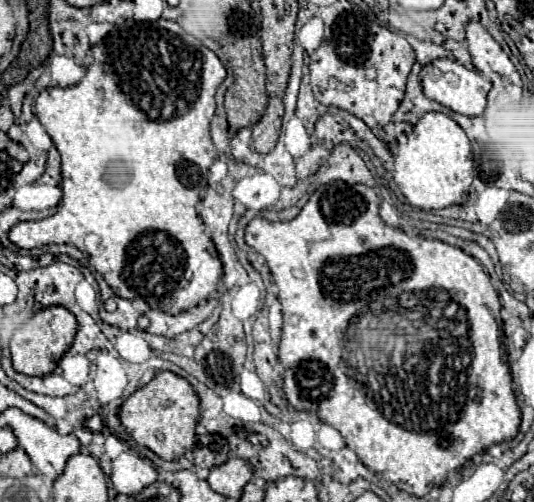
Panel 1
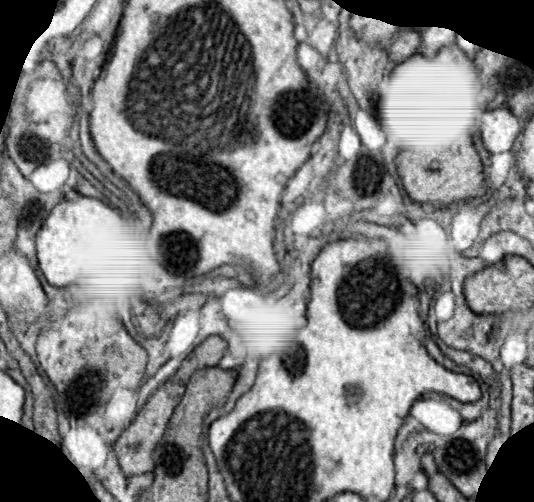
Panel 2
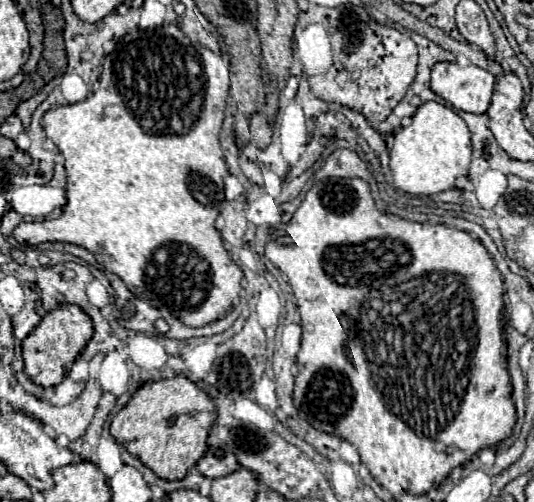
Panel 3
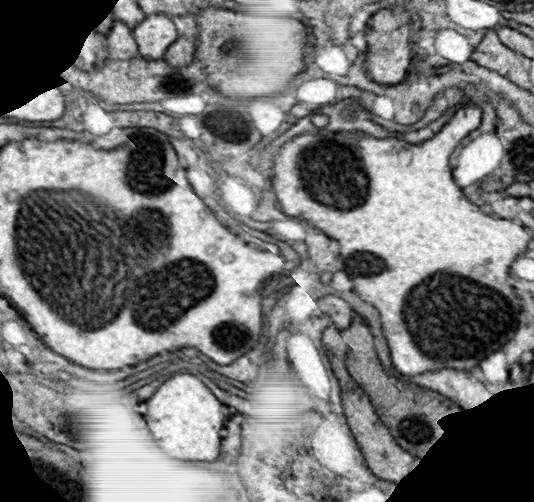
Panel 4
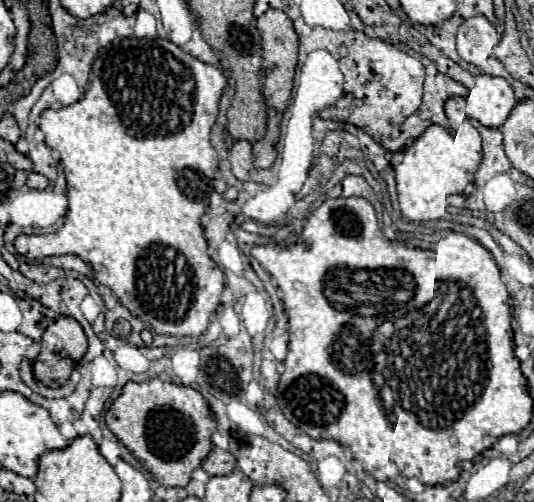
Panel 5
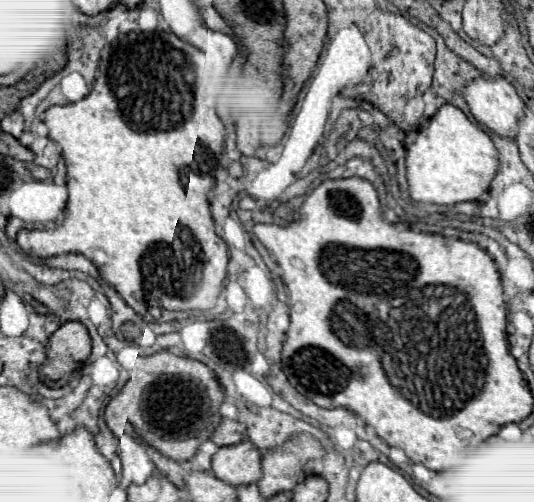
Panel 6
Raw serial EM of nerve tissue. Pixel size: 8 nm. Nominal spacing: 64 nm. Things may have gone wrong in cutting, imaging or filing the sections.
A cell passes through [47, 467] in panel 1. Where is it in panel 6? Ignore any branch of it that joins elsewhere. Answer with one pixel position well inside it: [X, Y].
[8, 425]

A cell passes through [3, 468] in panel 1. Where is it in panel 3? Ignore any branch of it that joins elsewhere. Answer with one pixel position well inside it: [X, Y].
[12, 488]

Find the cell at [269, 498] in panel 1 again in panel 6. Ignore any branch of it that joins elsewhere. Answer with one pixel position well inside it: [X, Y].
[311, 494]

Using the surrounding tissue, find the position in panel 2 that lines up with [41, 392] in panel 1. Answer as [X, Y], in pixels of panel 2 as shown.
[533, 247]

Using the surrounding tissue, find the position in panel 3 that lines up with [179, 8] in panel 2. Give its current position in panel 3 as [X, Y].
[459, 411]

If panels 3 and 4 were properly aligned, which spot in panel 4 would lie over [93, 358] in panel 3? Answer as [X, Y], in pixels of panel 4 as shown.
[356, 56]

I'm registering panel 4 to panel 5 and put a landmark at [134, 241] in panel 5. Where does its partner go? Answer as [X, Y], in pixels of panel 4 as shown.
[379, 194]

